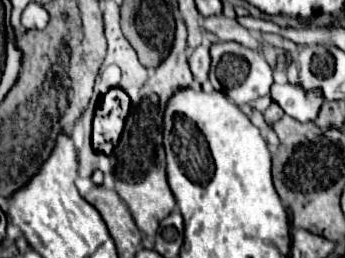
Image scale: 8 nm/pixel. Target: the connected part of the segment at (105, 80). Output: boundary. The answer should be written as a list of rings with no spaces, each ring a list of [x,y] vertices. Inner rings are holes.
[[[103,61],[95,80],[95,94],[104,95],[112,87],[119,87],[121,75],[120,67],[116,63],[104,67]]]

